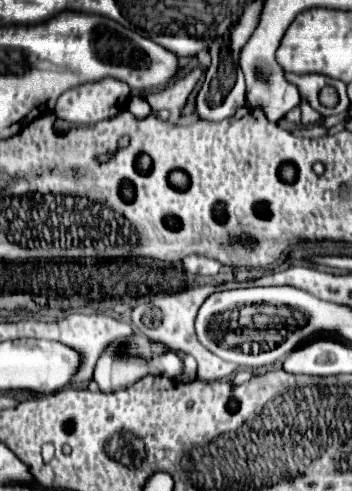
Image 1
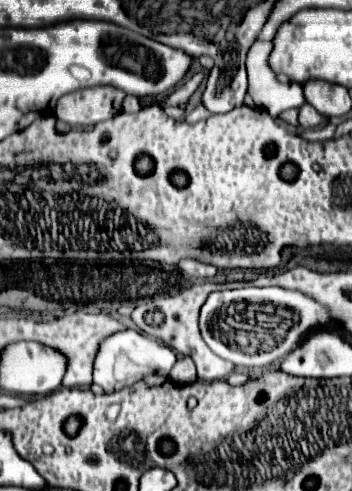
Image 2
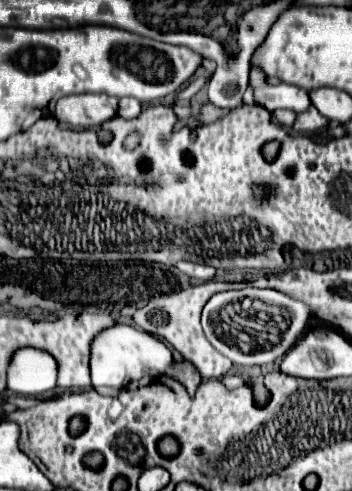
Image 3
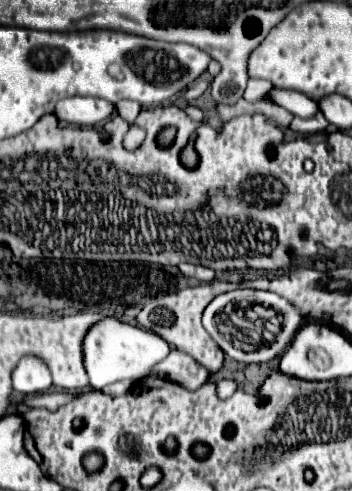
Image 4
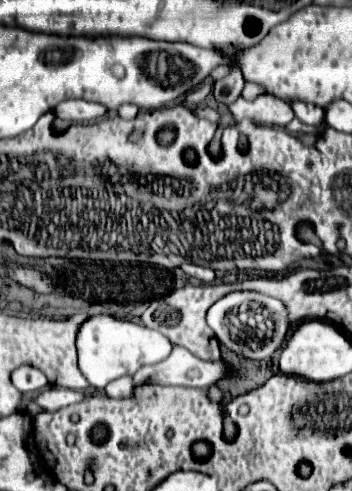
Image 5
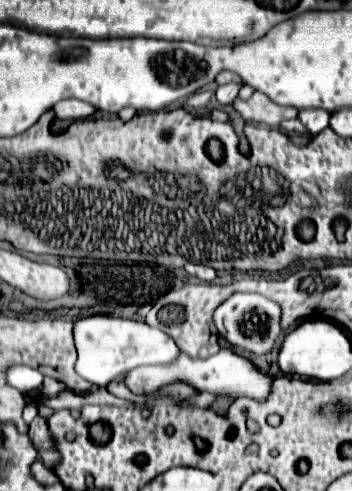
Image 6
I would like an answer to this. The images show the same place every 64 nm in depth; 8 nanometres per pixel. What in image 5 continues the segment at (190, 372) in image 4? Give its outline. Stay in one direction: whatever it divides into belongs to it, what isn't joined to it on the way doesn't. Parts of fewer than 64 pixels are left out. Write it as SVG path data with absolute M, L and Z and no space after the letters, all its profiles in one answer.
M174 346L172 354L152 366L144 366L134 374L134 384L174 384L188 388L210 388L218 380L230 376L230 368L220 362L204 362L192 356L186 348Z

